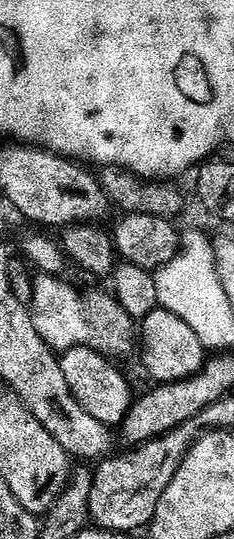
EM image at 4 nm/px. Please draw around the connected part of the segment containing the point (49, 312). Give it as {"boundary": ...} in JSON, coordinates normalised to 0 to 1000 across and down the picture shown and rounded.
{"boundary":[[[252,508],[154,510],[150,536],[132,542],[124,570],[141,605],[192,636],[239,655],[291,653],[299,646],[393,646],[462,664],[543,660],[585,646],[585,601],[496,560],[487,547],[436,549],[389,542],[350,549],[312,529]]]}

